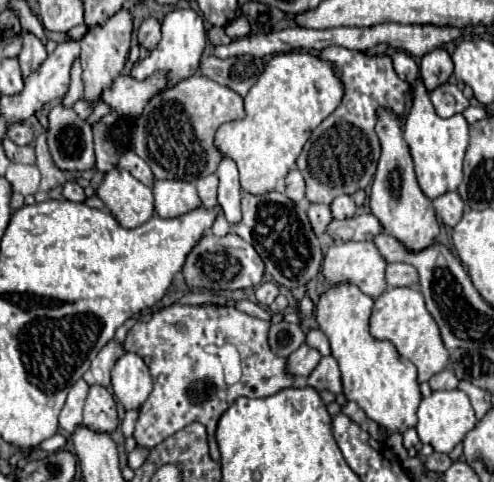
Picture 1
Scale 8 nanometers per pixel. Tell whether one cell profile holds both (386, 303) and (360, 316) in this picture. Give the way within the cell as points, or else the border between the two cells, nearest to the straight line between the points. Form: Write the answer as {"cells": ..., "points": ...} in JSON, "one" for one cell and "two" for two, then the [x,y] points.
{"cells":"two","points":[[375,300],[370,317],[371,334],[376,339],[390,340],[396,346],[398,353],[402,357],[409,359],[416,366],[417,377]]}

